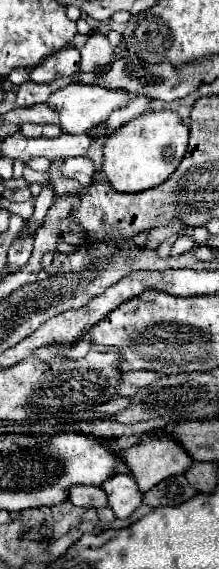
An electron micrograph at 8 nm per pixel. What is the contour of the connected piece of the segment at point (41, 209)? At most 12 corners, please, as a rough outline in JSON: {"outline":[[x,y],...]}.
{"outline":[[53,183],[36,198],[32,218],[27,222],[35,233],[52,205]]}

